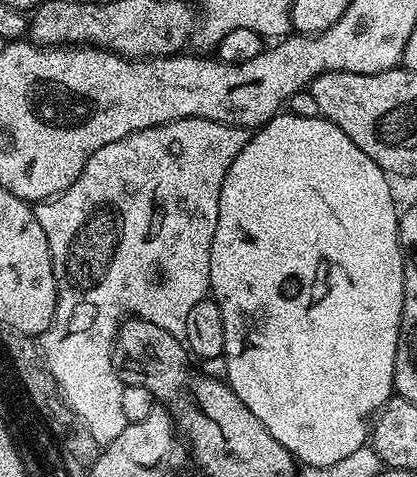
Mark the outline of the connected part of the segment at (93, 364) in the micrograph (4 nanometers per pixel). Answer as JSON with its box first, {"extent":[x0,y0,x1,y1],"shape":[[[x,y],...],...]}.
{"extent":[33,119,249,443],"shape":[[[174,119],[171,123],[160,123],[157,127],[150,127],[144,131],[138,131],[132,135],[126,135],[121,141],[113,141],[93,157],[85,165],[85,169],[65,189],[53,199],[44,199],[43,202],[34,204],[33,210],[37,221],[41,221],[41,229],[45,229],[45,237],[49,241],[49,253],[53,261],[53,277],[57,289],[58,301],[55,302],[55,317],[51,320],[47,330],[41,336],[41,358],[47,368],[47,372],[55,378],[55,385],[62,395],[64,403],[70,407],[76,420],[100,443],[111,443],[115,437],[120,436],[121,431],[128,425],[125,413],[121,413],[121,393],[124,384],[117,377],[111,360],[111,350],[115,344],[115,335],[119,331],[119,324],[128,317],[144,319],[169,333],[173,338],[182,341],[185,337],[185,320],[188,319],[193,305],[197,301],[208,298],[211,278],[209,277],[209,253],[213,249],[213,233],[217,233],[217,213],[221,201],[221,185],[225,181],[225,173],[229,165],[241,153],[243,146],[249,138],[248,128],[230,127],[217,121],[208,119]]]}

